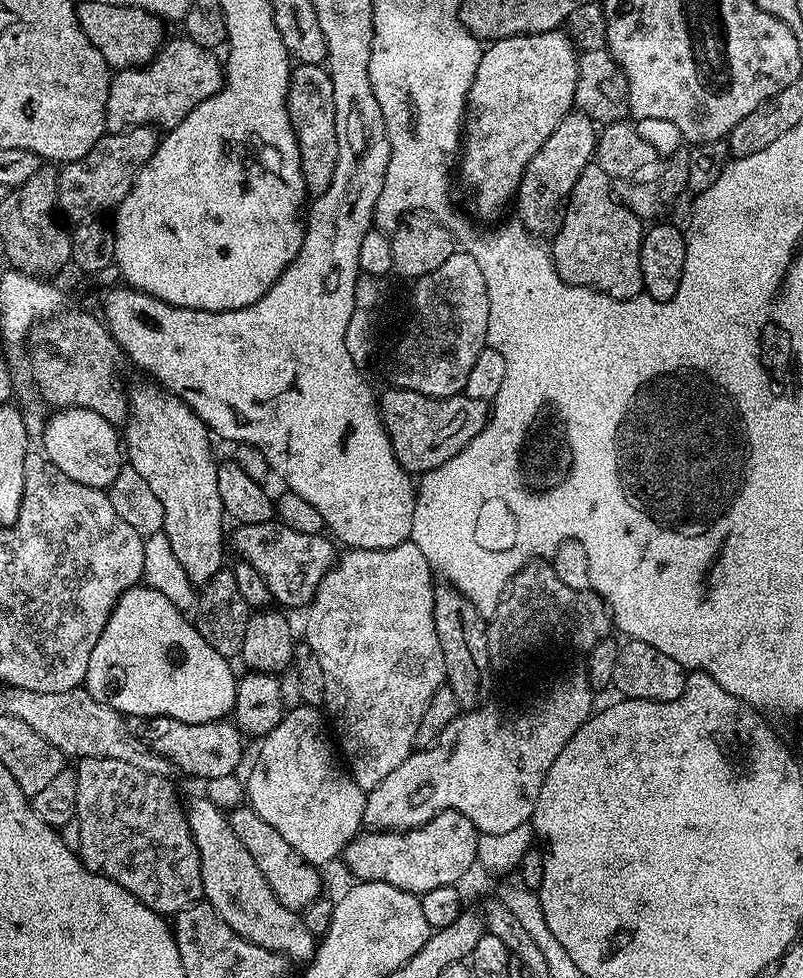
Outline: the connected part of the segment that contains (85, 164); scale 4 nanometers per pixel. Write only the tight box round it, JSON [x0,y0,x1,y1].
[58,126,162,222]

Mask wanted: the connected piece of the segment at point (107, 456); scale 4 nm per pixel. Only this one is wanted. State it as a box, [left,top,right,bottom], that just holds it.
[43,408,122,490]

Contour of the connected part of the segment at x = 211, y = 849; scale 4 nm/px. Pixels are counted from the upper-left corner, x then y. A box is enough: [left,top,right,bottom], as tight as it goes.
[185,794,317,962]

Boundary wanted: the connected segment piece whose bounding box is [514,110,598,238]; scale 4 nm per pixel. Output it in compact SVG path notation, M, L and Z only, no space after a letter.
M573 110L566 118L562 118L562 122L558 122L554 134L550 134L550 138L542 142L542 150L538 150L534 158L530 158L530 166L526 166L520 188L514 197L514 209L516 208L517 214L520 215L517 216L519 223L523 224L524 229L533 236L551 238L558 234L564 217L564 206L568 203L568 195L574 190L574 182L578 182L578 174L582 174L582 170L586 170L586 166L593 163L597 139L597 125L583 112Z

